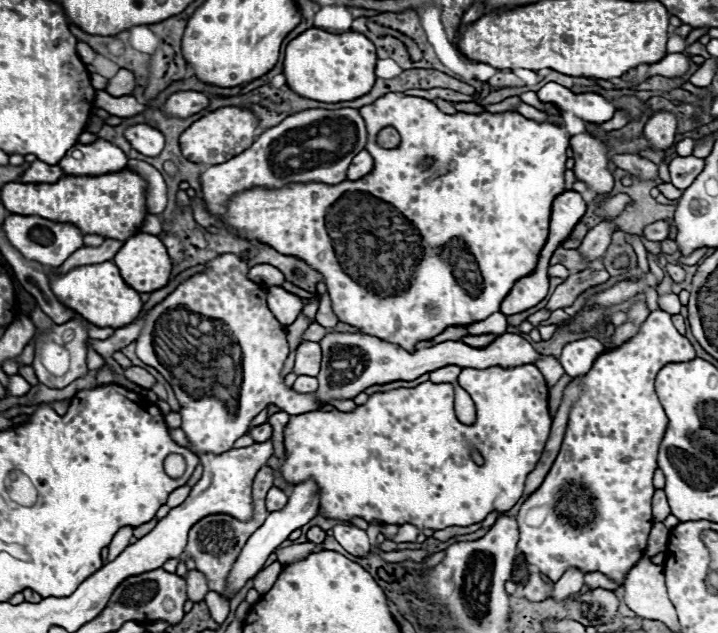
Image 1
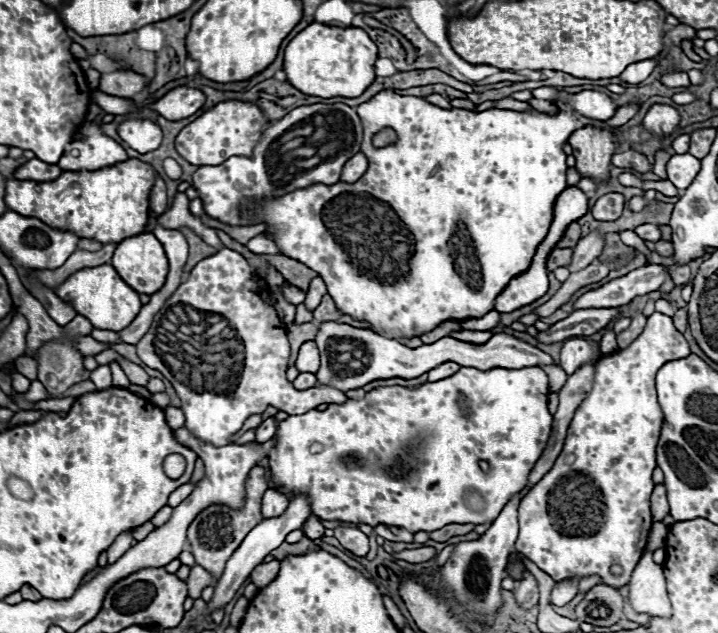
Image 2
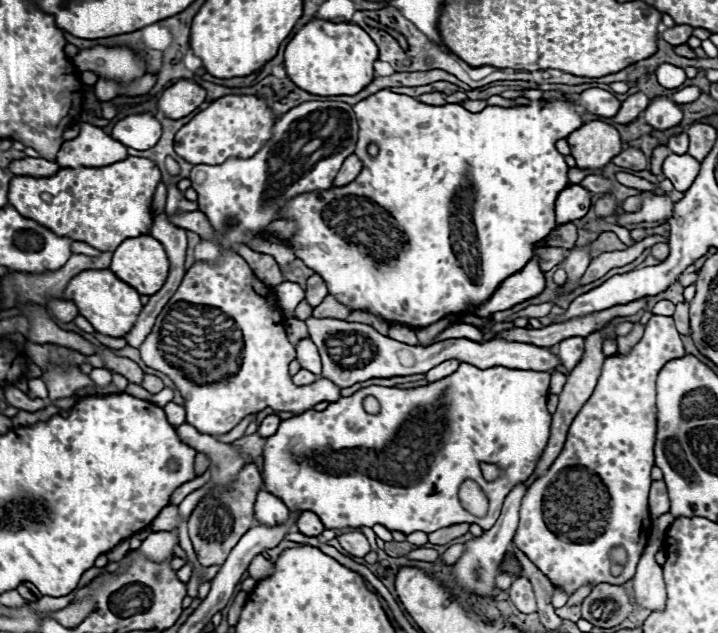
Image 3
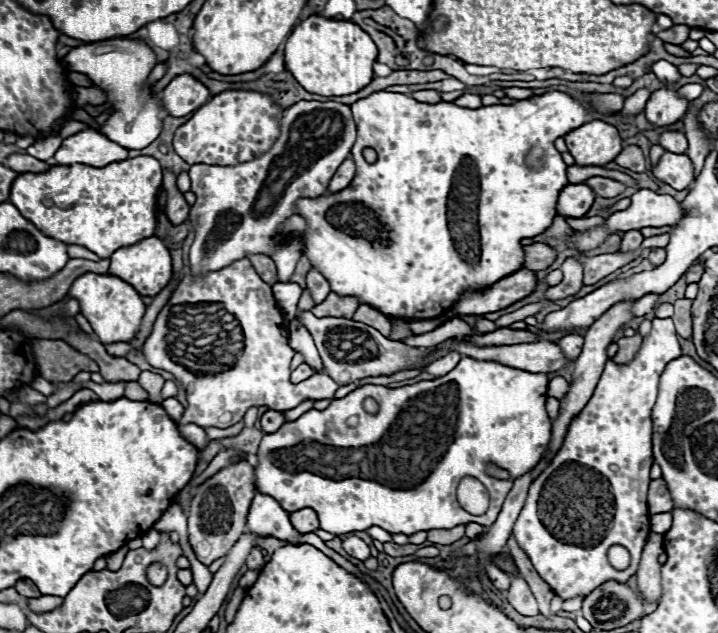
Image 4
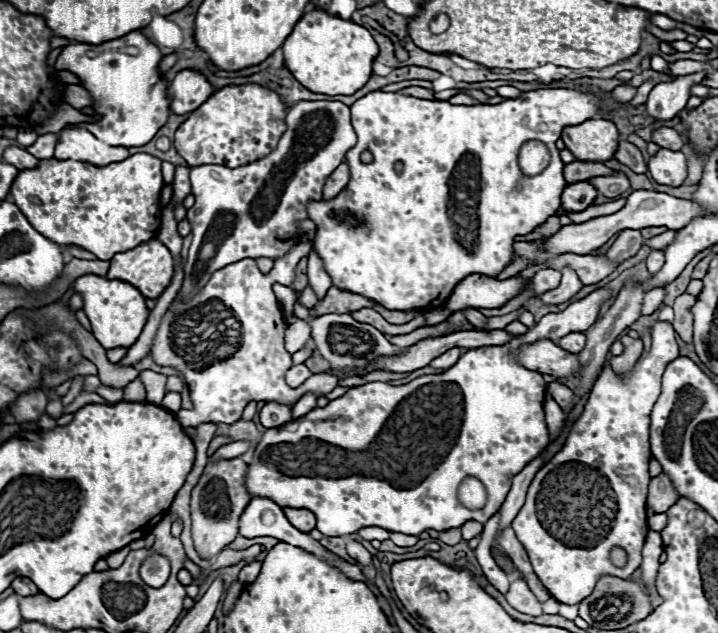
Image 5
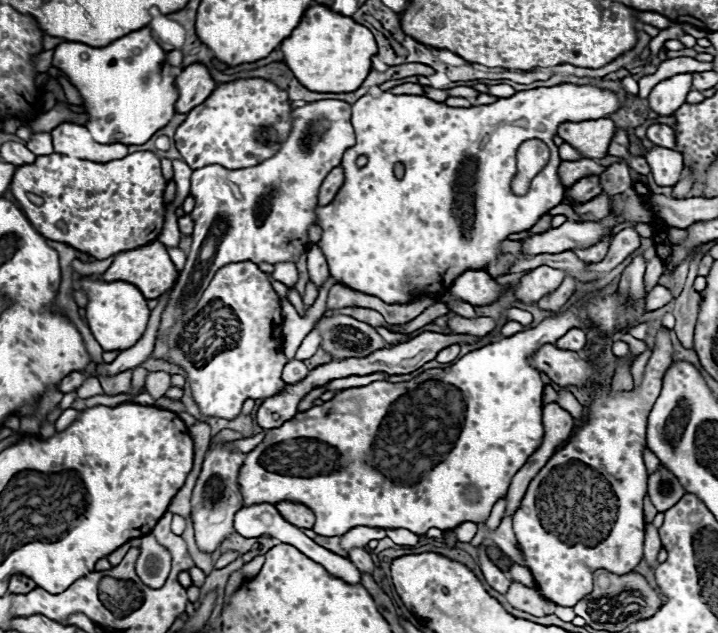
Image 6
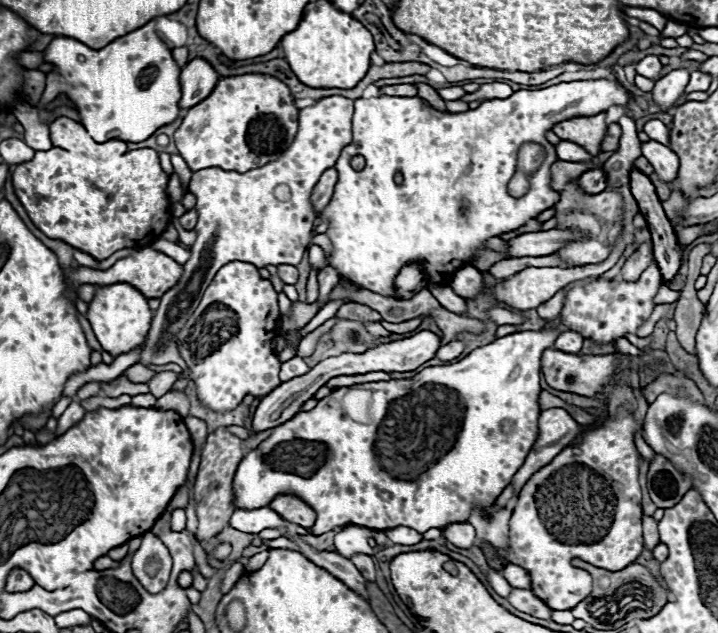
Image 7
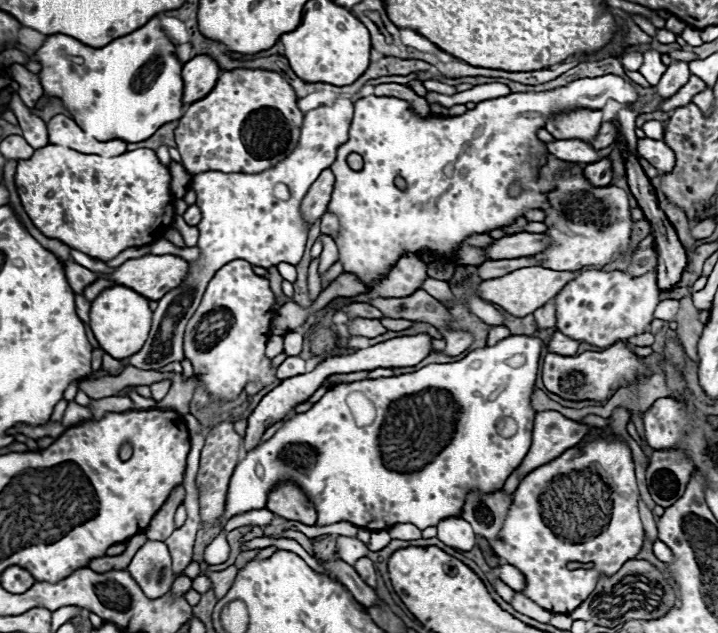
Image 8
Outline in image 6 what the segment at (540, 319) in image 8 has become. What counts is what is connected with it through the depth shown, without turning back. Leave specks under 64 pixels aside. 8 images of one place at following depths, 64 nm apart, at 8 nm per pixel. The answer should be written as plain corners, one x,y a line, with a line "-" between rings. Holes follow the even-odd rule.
566,276
564,282
562,282
562,286
560,286
558,290
554,290
554,292
548,294
546,298
540,298
540,300
538,300
538,306
540,306
542,310
560,310
560,306
564,306
566,300
574,294
576,284
578,284
576,278

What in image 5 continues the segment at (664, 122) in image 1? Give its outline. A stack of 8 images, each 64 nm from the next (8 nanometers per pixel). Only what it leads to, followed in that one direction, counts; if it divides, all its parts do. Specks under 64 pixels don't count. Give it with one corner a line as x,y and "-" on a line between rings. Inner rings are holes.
702,72
678,76
672,82
656,84
646,102
648,114
656,120
672,120
686,108
686,102
690,96
690,86
698,84
698,82
702,82

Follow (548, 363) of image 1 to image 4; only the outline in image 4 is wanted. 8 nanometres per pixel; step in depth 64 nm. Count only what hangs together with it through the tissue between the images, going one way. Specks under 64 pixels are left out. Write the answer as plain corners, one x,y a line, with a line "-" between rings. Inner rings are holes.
554,376
548,384
548,396
554,396
554,398
562,398
564,392
568,390
568,382
562,378
562,376

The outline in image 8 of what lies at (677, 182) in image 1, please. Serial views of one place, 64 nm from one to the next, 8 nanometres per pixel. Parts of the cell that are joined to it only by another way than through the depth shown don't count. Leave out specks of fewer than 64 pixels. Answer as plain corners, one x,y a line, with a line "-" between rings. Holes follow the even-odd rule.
642,138
638,140
638,156
646,158
660,174
668,174
670,170
674,170
674,162
676,156
674,152
660,140
650,140
650,138

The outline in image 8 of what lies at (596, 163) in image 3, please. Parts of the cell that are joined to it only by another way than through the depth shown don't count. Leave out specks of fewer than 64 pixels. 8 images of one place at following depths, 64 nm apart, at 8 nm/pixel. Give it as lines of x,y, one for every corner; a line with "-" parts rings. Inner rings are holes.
574,110
558,114
546,122
546,130
556,140
582,140
592,144
602,126
602,110

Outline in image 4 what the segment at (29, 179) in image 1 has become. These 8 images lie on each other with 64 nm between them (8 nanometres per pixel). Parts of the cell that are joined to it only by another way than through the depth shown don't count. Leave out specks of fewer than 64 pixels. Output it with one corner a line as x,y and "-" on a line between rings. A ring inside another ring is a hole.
12,154
8,156
6,160
6,166
10,166
14,172
18,174
24,174
24,172
34,172
34,174
42,174
50,168
48,162
44,160
38,160
34,156
28,156
28,154

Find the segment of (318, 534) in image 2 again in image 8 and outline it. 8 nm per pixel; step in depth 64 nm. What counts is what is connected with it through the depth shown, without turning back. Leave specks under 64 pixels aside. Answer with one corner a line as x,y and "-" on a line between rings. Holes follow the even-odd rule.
292,482
280,484
278,488
274,488
268,496
268,510
272,510
274,514
286,518
286,520
294,520
294,522
302,522
306,526
316,524
316,510
314,504
308,500
308,496

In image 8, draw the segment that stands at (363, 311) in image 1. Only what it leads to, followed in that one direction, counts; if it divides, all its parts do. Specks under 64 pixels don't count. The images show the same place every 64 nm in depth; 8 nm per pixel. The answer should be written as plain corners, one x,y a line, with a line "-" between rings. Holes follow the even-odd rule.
606,74
598,78
580,78
544,92
512,92
502,98
484,100
478,102
474,110
460,116
418,116
410,102
392,96
368,96
356,100
350,138
338,148
338,158
330,166
336,176
336,184
328,212
340,222
338,236
334,238
338,244
338,262
344,266
344,272
356,274
368,288
378,286
408,252
420,254
426,250
434,256
434,262
452,262
456,250
468,236
510,226
522,218
526,210
544,210
548,206
548,196
540,192
538,186
538,174
548,162
550,152
536,132
544,128
552,116
578,108
602,110
608,100
632,104
636,98
638,94
632,84
620,76
-
352,152
358,152
364,158
364,168
360,172
350,170
346,164
346,158
-
396,176
406,180
404,190
394,186
-
514,180
522,182
524,192
512,198
508,194
508,186

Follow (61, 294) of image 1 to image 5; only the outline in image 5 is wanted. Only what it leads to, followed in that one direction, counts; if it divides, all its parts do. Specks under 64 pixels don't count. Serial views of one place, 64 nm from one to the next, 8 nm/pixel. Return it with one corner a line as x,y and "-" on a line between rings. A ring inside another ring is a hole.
86,274
74,282
74,292
82,296
84,300
82,310
86,312
92,324
92,334
106,350
118,346
130,348
138,340
148,320
148,308
146,308
146,298
132,284
122,280
108,280
96,274

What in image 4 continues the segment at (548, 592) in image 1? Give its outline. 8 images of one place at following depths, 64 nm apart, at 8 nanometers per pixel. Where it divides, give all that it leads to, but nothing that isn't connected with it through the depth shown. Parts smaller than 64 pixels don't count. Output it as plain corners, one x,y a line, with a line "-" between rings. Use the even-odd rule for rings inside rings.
514,578
512,586
508,588
508,602
524,616
534,616
538,614
538,604
528,588
528,584
524,582
524,578

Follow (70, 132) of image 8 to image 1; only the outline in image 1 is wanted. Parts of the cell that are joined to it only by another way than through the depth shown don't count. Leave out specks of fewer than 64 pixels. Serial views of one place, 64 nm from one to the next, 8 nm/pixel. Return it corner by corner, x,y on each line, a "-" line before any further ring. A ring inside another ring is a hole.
96,140
94,144
76,144
76,150
84,154
82,160
72,158
72,150
60,160
60,168
64,174
74,176
98,176
98,174
110,174
126,168
126,154
106,140

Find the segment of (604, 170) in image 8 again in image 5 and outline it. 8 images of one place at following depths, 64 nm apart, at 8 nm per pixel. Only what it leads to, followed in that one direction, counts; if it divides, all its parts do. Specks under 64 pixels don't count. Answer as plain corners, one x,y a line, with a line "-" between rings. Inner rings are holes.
590,182
568,184
564,188
564,192
562,192
562,210
566,210
566,212
582,212
594,202
596,194
598,192

